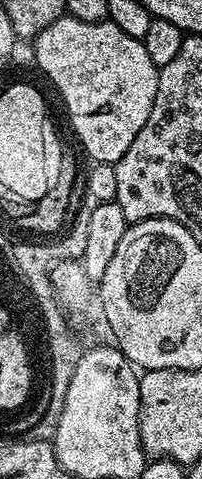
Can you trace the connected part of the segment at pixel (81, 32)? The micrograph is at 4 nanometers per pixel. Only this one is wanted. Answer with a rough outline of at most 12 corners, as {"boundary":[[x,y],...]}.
{"boundary":[[109,20],[32,46],[94,162],[144,128],[160,68]]}

